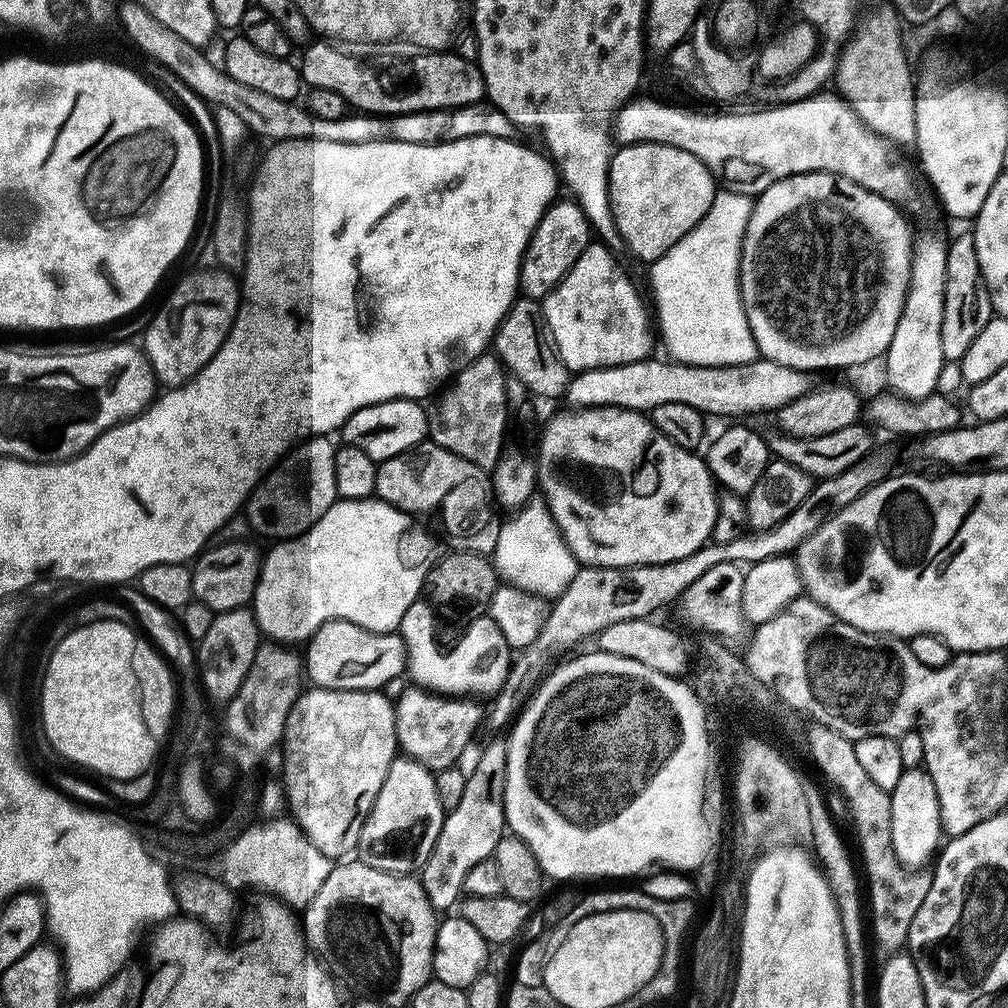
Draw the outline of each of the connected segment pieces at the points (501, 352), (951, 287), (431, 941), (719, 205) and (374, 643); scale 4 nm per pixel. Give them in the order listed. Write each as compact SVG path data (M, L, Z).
M527 298L517 299L508 315L505 316L494 337L494 352L500 363L510 373L511 379L517 380L532 396L560 396L568 390L570 369L552 343L552 333L544 321L541 301Z
M971 231L960 232L948 241L948 253L946 254L944 309L942 310L941 344L945 361L959 362L970 350L970 342L982 334L982 330L993 319L994 309L992 299L988 297L988 288L984 285L984 275L978 266L978 250L976 249L976 237Z
M340 862L333 867L321 889L303 909L304 939L308 941L309 948L312 948L315 944L320 944L320 936L328 936L324 912L328 912L328 904L332 904L332 900L368 900L368 904L380 904L380 908L388 908L388 912L392 912L392 916L396 916L396 920L400 920L400 924L408 928L408 936L404 936L404 976L400 976L400 992L404 992L405 998L411 1001L412 996L433 979L432 959L438 927L437 909L428 901L424 885L419 879L411 875L398 876L394 872L379 872L359 862L346 863L348 862Z
M739 190L717 191L702 222L698 222L698 226L687 232L662 258L651 261L652 292L656 295L656 312L660 315L660 332L668 347L667 355L673 361L717 368L749 364L757 359L756 339L752 336L744 304L740 301L740 247L750 222L753 203L751 195Z
M325 620L323 624L317 627L316 633L312 635L312 639L307 641L306 648L308 648L308 653L306 651L303 653L302 664L306 669L307 679L309 676L309 678L313 680L311 683L317 688L328 688L334 691L382 690L386 683L390 682L392 678L398 678L402 675L406 668L405 647L399 635L389 634L387 632L371 632L349 620Z

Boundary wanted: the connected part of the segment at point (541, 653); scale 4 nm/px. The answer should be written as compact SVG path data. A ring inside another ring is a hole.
M581 567L574 574L570 586L560 597L555 599L552 613L545 615L537 638L528 648L523 649L524 656L513 663L504 687L495 695L492 713L487 713L486 720L494 727L500 728L508 719L517 713L516 706L520 702L520 691L528 684L532 676L532 664L540 664L555 648L568 648L586 636L599 634L620 620L637 619L641 607L635 602L635 595L620 596L620 587L625 587L626 576L618 568Z

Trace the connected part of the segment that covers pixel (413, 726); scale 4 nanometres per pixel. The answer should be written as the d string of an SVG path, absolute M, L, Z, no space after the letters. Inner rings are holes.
M412 686L402 693L400 699L395 701L396 716L396 743L399 751L405 757L416 760L429 770L451 768L457 763L456 760L464 752L464 747L472 740L480 720L482 724L482 712L480 716L479 703L463 700L460 698L441 698L436 694L429 694L422 688Z

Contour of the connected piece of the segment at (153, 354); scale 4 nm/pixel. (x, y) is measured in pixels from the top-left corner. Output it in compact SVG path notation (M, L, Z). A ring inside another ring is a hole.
M211 267L205 272L184 276L173 286L172 293L157 310L144 336L142 351L152 366L153 376L165 389L179 388L188 380L193 380L204 369L206 362L214 358L236 320L242 299L241 285L237 277L235 280L228 273L231 271Z

